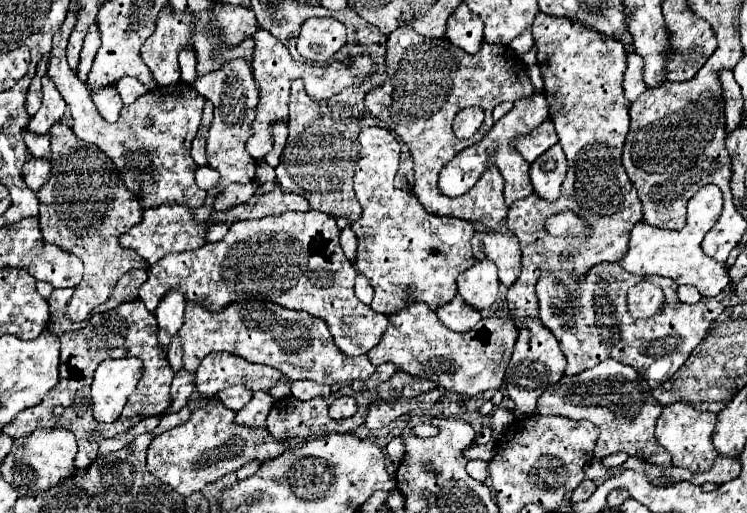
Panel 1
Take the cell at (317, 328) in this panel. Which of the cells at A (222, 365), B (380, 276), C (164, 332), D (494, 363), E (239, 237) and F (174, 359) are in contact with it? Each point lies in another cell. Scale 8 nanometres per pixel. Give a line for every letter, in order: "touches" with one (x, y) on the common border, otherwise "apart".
A: touches (241, 358)
B: apart
C: touches (182, 319)
D: touches (370, 361)
E: touches (285, 308)
F: touches (181, 351)

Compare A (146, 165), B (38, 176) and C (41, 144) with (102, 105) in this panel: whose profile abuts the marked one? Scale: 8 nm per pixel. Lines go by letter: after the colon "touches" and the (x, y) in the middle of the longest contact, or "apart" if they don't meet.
A: touches (100, 114)
B: apart
C: apart

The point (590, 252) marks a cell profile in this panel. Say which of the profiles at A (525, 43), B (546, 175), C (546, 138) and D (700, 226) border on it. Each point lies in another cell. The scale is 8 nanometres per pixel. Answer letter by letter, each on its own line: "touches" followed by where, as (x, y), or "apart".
A: touches (532, 36)
B: touches (563, 179)
C: touches (555, 129)
D: touches (628, 241)

